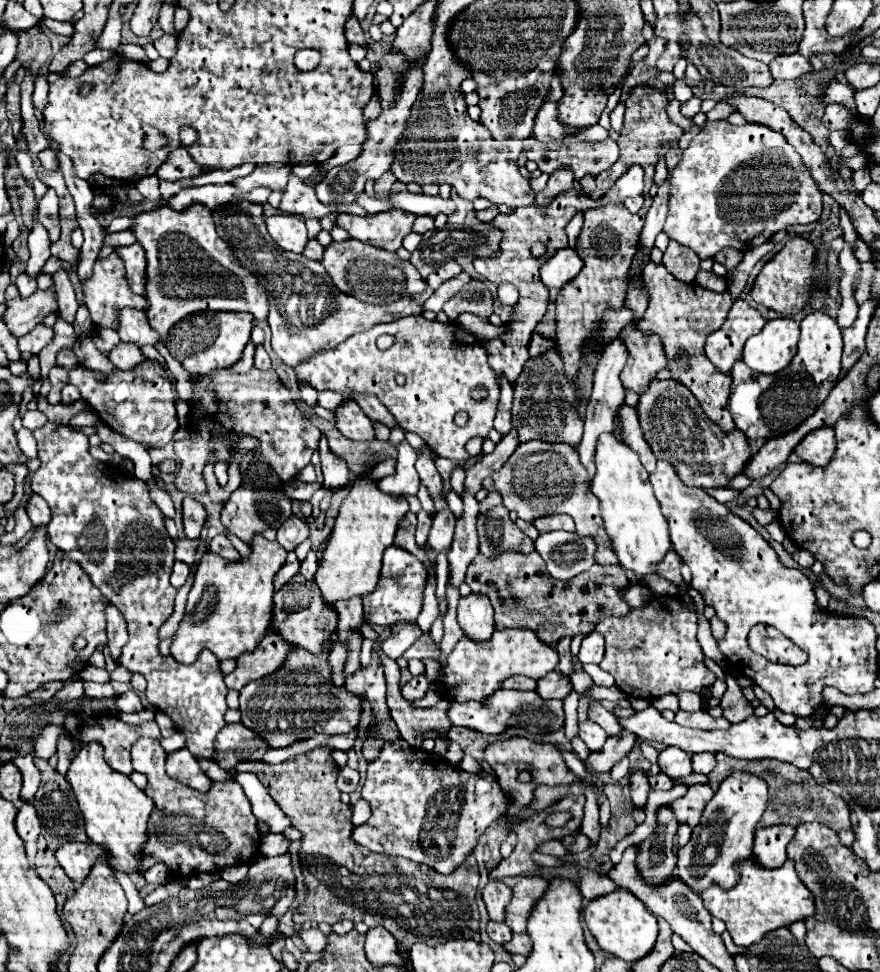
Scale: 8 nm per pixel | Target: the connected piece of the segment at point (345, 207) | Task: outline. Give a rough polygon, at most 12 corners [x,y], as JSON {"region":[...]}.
{"region":[[290,173],[278,208],[302,217],[322,219],[338,211],[360,216],[365,209],[355,202],[320,203],[314,189]]}

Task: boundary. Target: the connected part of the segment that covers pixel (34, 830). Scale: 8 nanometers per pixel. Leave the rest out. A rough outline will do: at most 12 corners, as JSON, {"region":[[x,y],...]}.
{"region":[[20,801],[16,829],[22,841],[36,841],[40,819],[28,801]]}

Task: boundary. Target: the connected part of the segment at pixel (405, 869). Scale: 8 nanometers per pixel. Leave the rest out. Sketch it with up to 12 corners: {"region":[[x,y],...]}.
{"region":[[328,747],[258,779],[302,833],[294,923],[480,939],[474,855],[440,875],[352,843]]}

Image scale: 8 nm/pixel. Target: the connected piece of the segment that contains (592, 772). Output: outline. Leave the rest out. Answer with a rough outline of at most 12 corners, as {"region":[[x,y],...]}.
{"region":[[634,735],[606,739],[586,759],[590,777],[610,771],[634,747]]}

